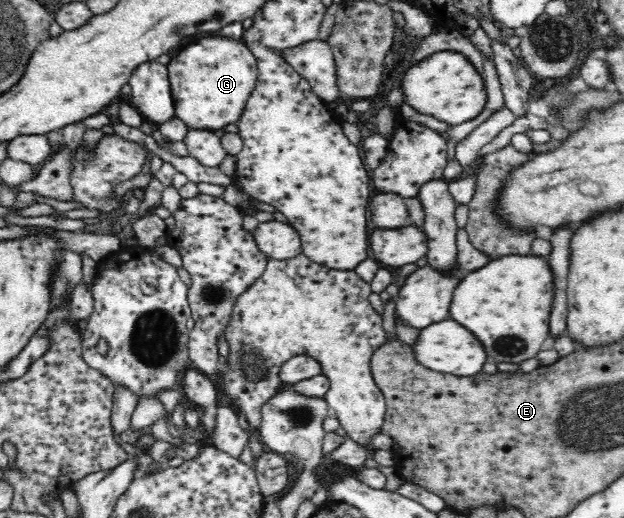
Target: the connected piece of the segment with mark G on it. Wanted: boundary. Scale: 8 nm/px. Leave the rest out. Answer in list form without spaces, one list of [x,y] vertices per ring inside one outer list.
[[[206,37],[196,45],[184,47],[168,63],[170,85],[174,97],[175,116],[184,121],[189,128],[214,131],[236,123],[245,111],[246,101],[257,85],[257,61],[246,44],[232,41],[228,37]]]

